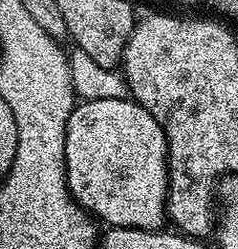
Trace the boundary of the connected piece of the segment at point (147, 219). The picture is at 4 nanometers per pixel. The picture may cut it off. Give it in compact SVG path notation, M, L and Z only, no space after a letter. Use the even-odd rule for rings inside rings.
M127 97L85 99L73 107L66 134L67 186L81 207L109 227L159 230L165 225L168 141L150 112Z

